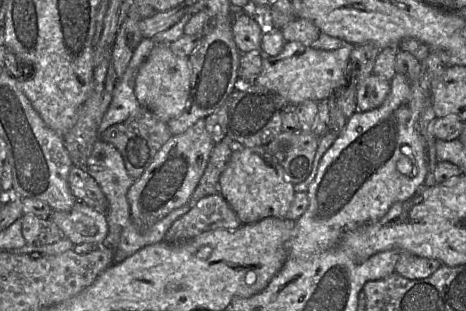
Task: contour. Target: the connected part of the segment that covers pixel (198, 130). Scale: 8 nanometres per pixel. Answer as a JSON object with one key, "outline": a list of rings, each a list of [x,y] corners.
{"outline":[[[205,119],[198,120],[184,133],[172,136],[128,190],[127,199],[133,222],[141,228],[150,227],[173,210],[187,204],[207,167],[214,146],[206,130]]]}

